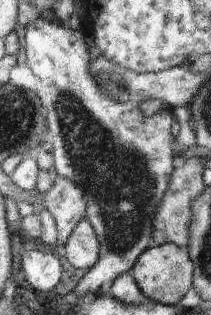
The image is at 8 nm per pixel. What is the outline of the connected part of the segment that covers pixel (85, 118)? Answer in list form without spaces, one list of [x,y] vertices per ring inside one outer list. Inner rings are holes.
[[[40,16],[26,26],[23,51],[33,74],[40,78],[37,96],[47,111],[47,133],[52,143],[54,170],[58,176],[72,180],[74,186],[84,190],[86,218],[99,243],[98,262],[88,269],[82,280],[71,293],[72,297],[96,294],[111,296],[110,286],[118,276],[123,276],[135,266],[140,254],[151,245],[152,222],[160,202],[170,186],[174,172],[171,125],[175,119],[172,111],[164,106],[158,114],[144,116],[139,106],[130,102],[116,102],[96,84],[88,66],[91,58],[82,30],[72,30],[66,23],[47,16]]]

